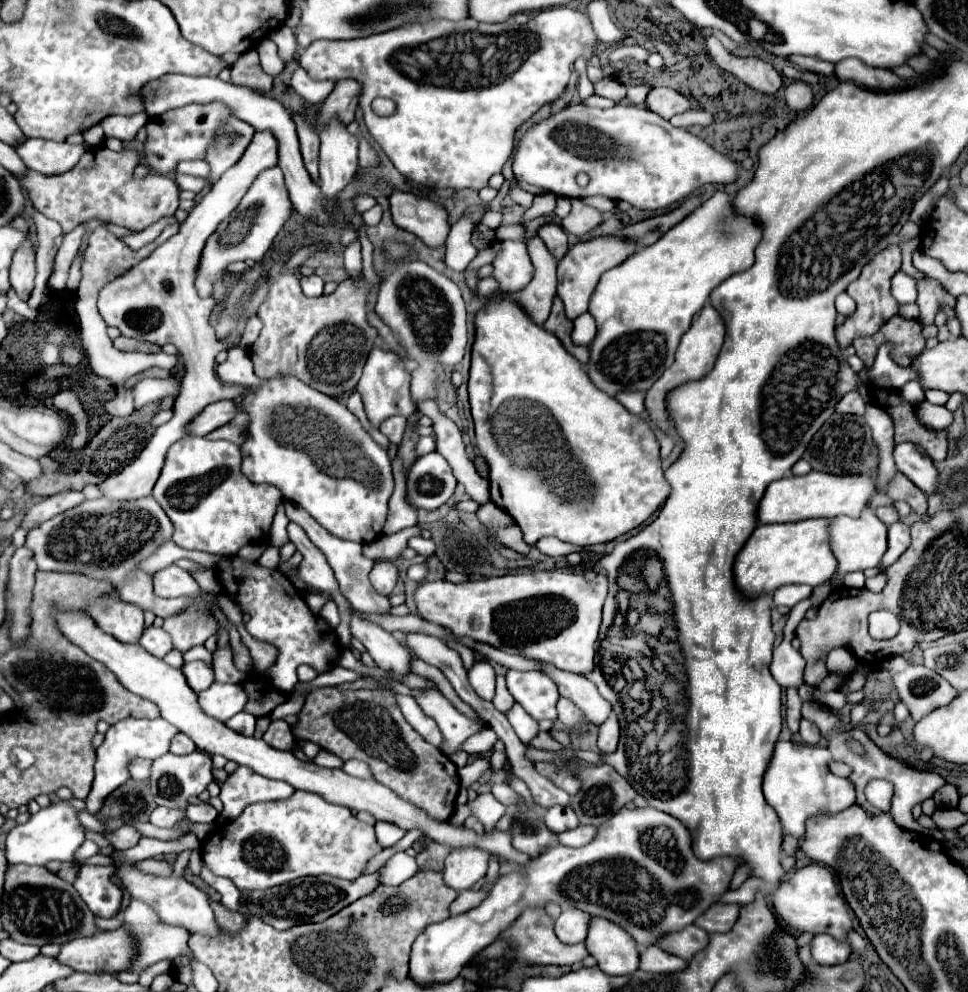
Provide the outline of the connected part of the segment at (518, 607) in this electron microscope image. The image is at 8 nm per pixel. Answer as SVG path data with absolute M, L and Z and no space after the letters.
M593 570L569 574L569 572L531 572L501 578L483 578L475 582L451 584L447 580L421 582L413 594L417 612L439 626L447 626L453 634L469 636L477 642L487 642L503 652L521 654L533 660L549 662L561 670L573 674L589 674L595 664L595 642L601 626L601 608L607 596L607 578Z

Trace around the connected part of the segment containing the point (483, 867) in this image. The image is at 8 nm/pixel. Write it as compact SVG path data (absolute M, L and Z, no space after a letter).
M463 846L463 848L453 848L451 854L445 860L443 868L443 878L447 886L455 888L457 892L463 892L471 888L475 882L479 882L489 866L491 854L477 846Z

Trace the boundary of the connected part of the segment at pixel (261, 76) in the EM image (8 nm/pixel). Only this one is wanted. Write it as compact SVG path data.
M247 50L233 64L233 68L231 68L231 82L237 84L237 86L247 86L247 88L253 88L257 92L269 94L273 78L267 76L261 70L259 58L257 58L257 50Z

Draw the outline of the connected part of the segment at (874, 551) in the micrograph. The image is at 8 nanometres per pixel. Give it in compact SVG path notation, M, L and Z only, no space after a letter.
M865 508L859 518L849 518L849 516L831 518L827 532L829 532L831 552L837 558L839 576L845 576L855 570L867 570L861 566L869 566L869 568L879 566L879 560L887 550L887 526L875 516L875 512L871 508Z

